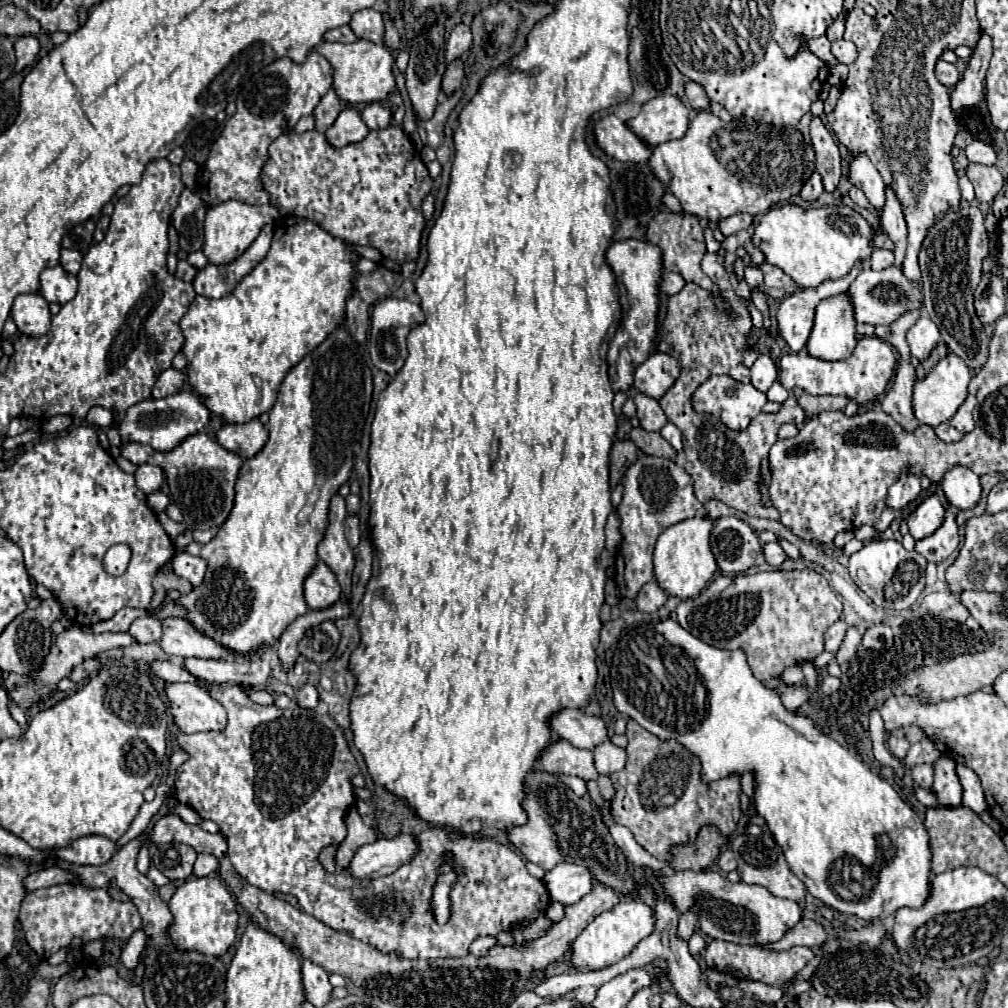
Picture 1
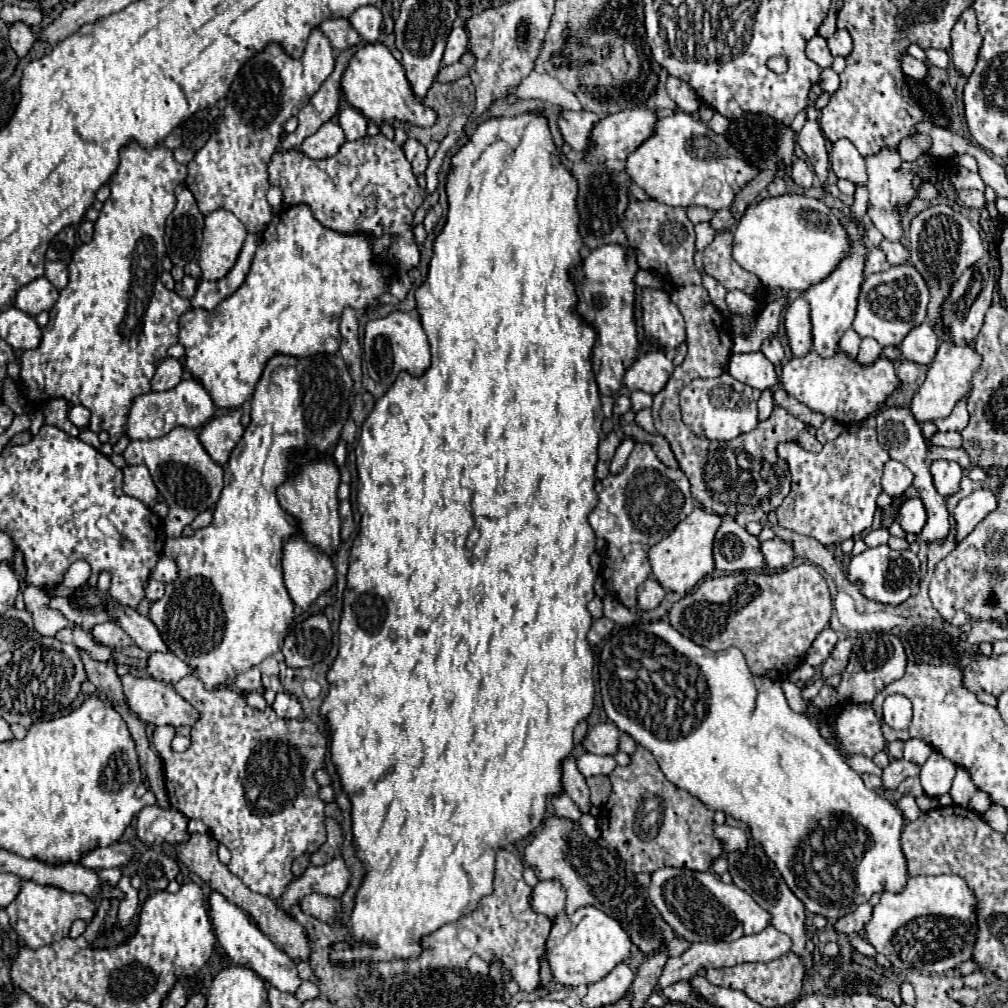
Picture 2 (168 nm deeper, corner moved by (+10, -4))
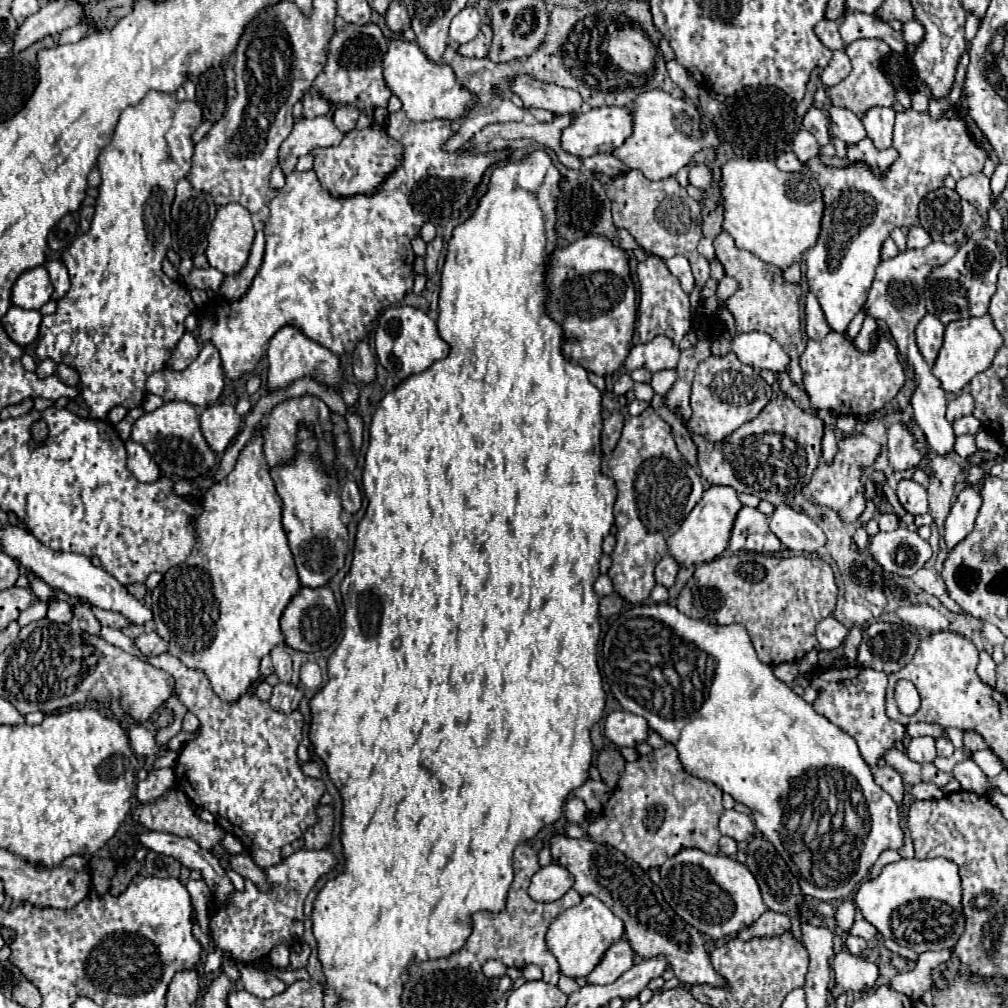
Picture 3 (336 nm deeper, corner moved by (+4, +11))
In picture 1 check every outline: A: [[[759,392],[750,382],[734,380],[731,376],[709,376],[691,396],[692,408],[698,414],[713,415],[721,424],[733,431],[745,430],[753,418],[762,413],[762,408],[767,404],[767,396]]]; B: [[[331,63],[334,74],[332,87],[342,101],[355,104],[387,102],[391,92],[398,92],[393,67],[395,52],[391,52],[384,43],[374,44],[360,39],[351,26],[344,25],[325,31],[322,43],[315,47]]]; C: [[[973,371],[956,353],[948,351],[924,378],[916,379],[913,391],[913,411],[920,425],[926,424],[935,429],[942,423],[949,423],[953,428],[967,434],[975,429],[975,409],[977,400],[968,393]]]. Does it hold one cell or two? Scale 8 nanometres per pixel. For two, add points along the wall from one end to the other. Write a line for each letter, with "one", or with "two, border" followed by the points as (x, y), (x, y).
A: one
B: two, border (359, 38), (357, 41), (351, 42), (322, 41)
C: two, border (968, 393), (956, 412), (948, 420), (949, 422)

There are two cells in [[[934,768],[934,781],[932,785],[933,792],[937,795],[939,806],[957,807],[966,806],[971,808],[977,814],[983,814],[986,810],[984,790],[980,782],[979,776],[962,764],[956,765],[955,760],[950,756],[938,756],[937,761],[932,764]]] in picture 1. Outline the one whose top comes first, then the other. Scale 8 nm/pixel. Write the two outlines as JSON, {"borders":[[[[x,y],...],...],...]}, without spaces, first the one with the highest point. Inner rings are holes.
{"borders":[[[[938,756],[937,761],[932,764],[934,768],[933,792],[937,795],[939,806],[957,807],[962,805],[962,784],[956,772],[956,762],[950,756]]],[[[962,764],[956,765],[956,772],[962,784],[962,805],[971,808],[977,814],[983,814],[986,810],[984,790],[979,776]]]]}

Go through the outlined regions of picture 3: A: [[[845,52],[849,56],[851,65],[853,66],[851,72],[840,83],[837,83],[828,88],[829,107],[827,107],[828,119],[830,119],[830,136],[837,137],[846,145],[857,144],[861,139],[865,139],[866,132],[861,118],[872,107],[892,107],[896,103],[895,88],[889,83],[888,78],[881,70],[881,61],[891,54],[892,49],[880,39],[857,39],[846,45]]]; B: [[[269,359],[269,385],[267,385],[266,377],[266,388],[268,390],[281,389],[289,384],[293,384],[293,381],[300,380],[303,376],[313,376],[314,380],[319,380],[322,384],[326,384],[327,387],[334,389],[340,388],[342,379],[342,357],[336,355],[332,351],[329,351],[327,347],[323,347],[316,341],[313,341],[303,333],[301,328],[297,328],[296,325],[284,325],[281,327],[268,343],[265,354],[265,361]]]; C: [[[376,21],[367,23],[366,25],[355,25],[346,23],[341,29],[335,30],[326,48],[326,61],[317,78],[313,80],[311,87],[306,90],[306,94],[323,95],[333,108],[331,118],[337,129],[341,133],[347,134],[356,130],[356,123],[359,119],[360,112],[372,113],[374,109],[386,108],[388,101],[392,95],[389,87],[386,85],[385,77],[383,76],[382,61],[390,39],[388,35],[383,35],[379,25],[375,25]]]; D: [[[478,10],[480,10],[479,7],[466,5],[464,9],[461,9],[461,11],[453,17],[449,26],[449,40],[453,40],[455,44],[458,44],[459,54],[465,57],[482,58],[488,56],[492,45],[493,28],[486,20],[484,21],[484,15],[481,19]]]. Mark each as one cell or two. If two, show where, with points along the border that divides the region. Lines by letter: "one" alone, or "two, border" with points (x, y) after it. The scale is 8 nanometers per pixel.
A: two, border (829, 105), (844, 106), (852, 110), (860, 118)
B: one
C: two, border (332, 107), (341, 104), (352, 104), (359, 112)
D: two, border (483, 20), (476, 35), (458, 46)

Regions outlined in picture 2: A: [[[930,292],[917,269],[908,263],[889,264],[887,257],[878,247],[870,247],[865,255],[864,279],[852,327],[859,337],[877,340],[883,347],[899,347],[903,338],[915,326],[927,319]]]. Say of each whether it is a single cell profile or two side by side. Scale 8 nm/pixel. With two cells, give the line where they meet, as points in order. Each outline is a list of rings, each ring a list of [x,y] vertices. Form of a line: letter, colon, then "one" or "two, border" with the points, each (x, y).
A: two, border (892, 265), (882, 271), (864, 275)

